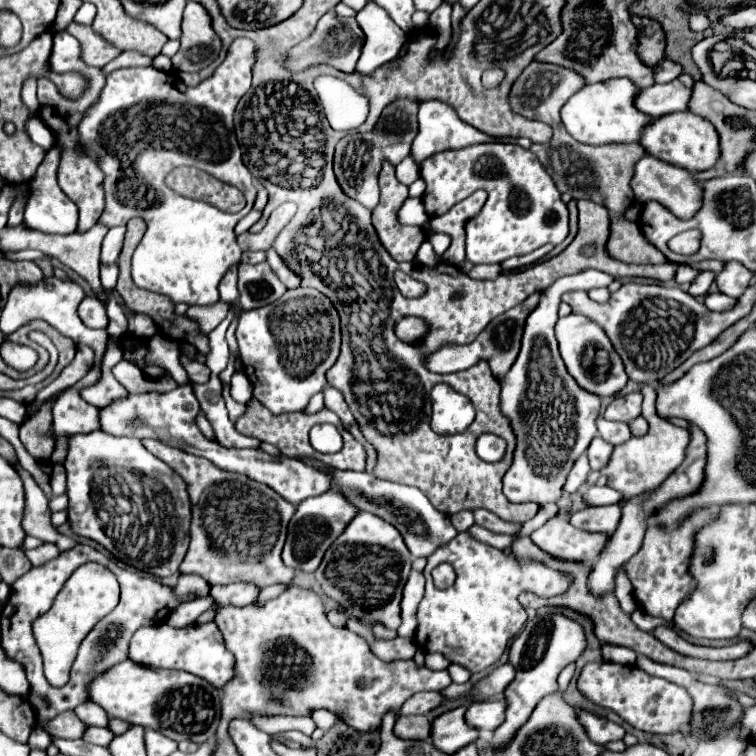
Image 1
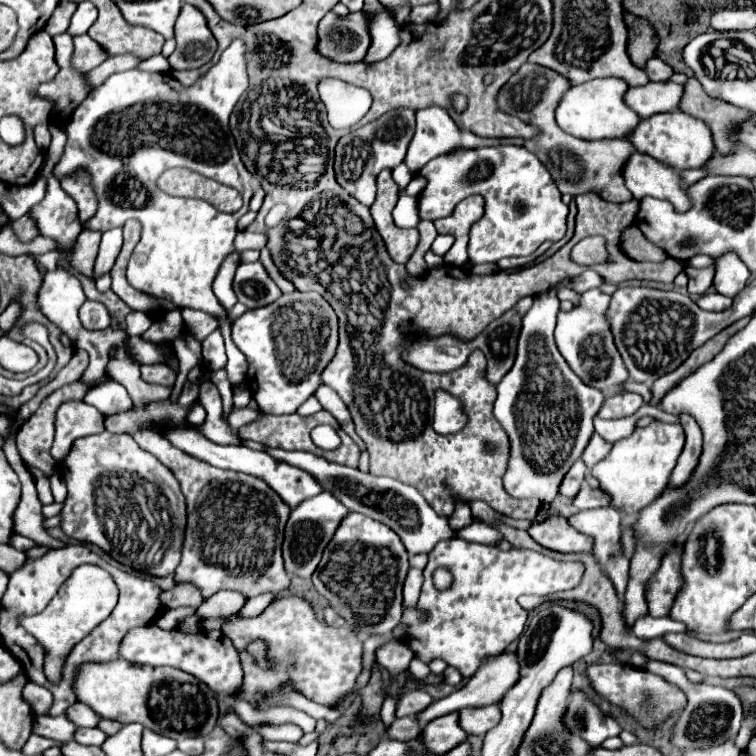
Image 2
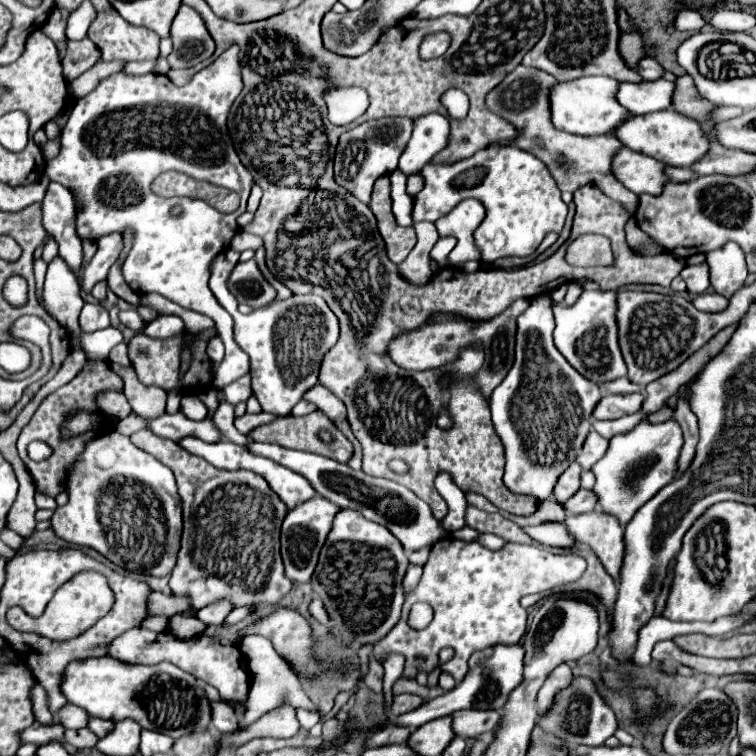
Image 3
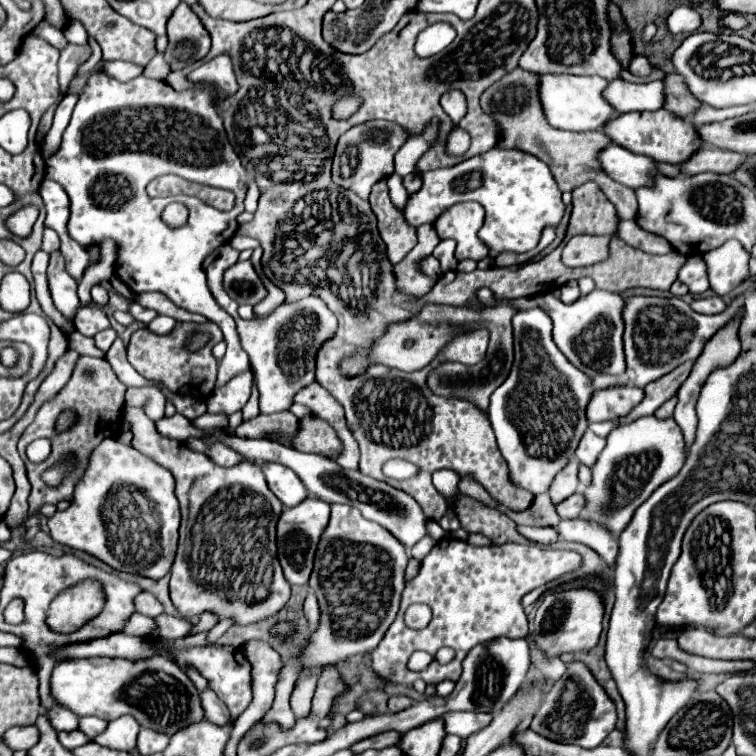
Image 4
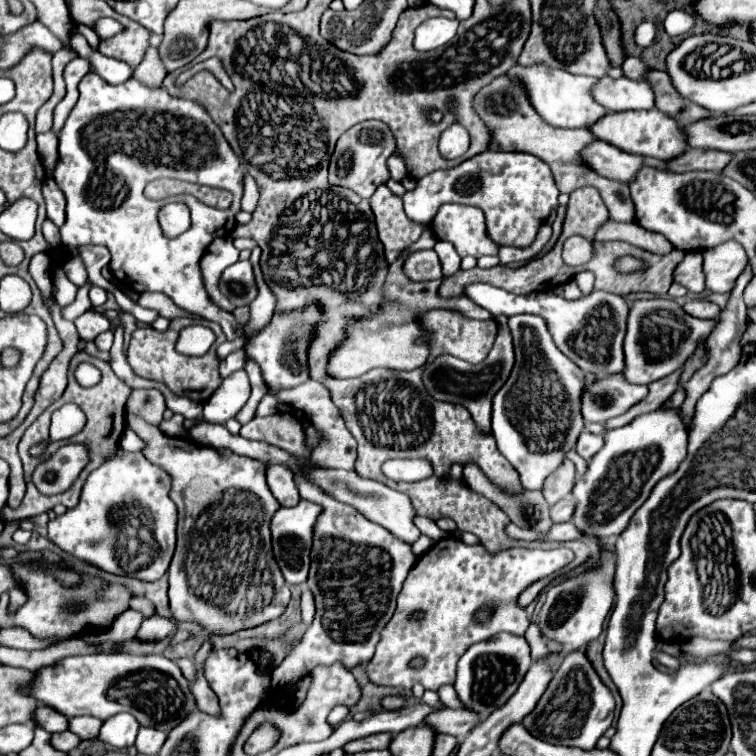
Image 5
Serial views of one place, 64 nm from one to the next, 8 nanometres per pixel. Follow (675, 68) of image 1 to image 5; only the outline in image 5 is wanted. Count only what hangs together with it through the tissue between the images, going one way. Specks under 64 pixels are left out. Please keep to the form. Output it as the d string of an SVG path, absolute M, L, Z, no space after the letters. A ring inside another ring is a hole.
M626 58L624 64L622 64L622 72L624 72L624 76L630 78L630 80L640 80L646 70L648 70L648 68L644 66L644 62L642 62L640 58Z

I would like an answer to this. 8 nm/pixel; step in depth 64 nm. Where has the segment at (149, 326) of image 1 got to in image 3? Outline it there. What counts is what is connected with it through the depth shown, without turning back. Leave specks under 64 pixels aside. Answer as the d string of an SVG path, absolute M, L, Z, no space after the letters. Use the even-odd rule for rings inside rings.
M133 308L127 311L119 312L118 317L124 326L137 330L137 332L144 327L143 320L140 318L138 312L136 312Z

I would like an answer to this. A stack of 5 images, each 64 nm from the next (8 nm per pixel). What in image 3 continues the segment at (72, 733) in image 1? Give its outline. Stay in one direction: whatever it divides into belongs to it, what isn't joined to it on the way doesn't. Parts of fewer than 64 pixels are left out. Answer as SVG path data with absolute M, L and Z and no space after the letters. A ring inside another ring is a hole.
M34 722L30 728L18 734L22 744L36 744L36 746L46 744L50 740L62 740L62 736L64 736L64 728L60 728L60 724L56 722L52 726L42 726L40 722Z

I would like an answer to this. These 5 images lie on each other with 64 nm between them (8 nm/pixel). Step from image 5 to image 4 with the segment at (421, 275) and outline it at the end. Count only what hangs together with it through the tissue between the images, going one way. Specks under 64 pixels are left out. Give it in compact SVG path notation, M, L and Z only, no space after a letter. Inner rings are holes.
M430 254L430 256L426 256L424 260L422 260L422 264L420 264L420 270L426 274L426 276L430 276L430 278L434 278L434 280L438 280L440 276L442 276L442 272L440 272L440 262Z

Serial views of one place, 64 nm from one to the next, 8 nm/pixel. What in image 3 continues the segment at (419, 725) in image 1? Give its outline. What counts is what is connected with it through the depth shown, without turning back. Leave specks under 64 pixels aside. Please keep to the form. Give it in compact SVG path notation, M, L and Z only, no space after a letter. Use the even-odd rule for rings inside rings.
M386 726L372 736L366 738L364 748L380 748L386 744L404 744L412 732L408 728L398 728L398 726Z

